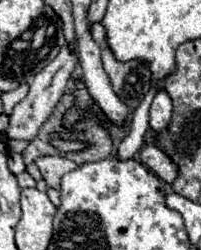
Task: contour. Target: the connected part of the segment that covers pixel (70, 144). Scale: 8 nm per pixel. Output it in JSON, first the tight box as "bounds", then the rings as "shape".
{"bounds":[51,135,87,151],"shape":[[[57,135],[51,137],[51,143],[53,143],[57,149],[61,149],[61,151],[81,151],[81,149],[87,147],[85,143],[79,143],[79,141],[61,141]]]}

